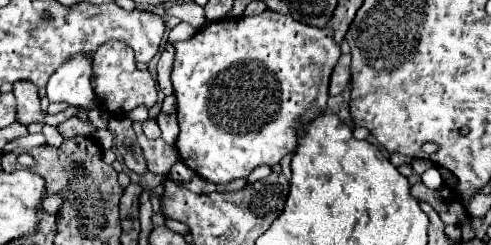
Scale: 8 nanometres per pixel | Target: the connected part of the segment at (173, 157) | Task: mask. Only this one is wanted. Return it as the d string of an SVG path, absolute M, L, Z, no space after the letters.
M134 122L134 130L138 136L138 144L144 150L146 162L148 162L148 170L154 174L168 174L170 168L174 166L174 162L178 162L178 152L174 146L166 144L166 142L152 142L142 134L142 122Z

